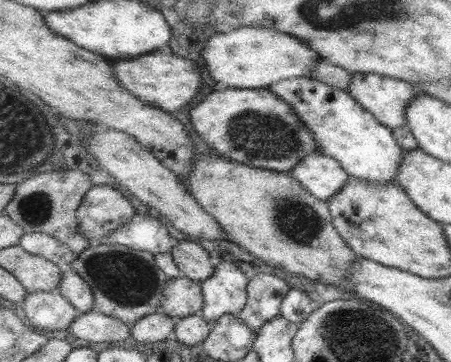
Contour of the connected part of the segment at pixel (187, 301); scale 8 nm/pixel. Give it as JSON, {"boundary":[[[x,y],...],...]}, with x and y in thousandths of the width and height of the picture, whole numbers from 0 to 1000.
{"boundary":[[[406,762],[375,768],[364,798],[361,865],[379,876],[408,878],[446,865],[452,851],[452,796],[448,779]]]}

